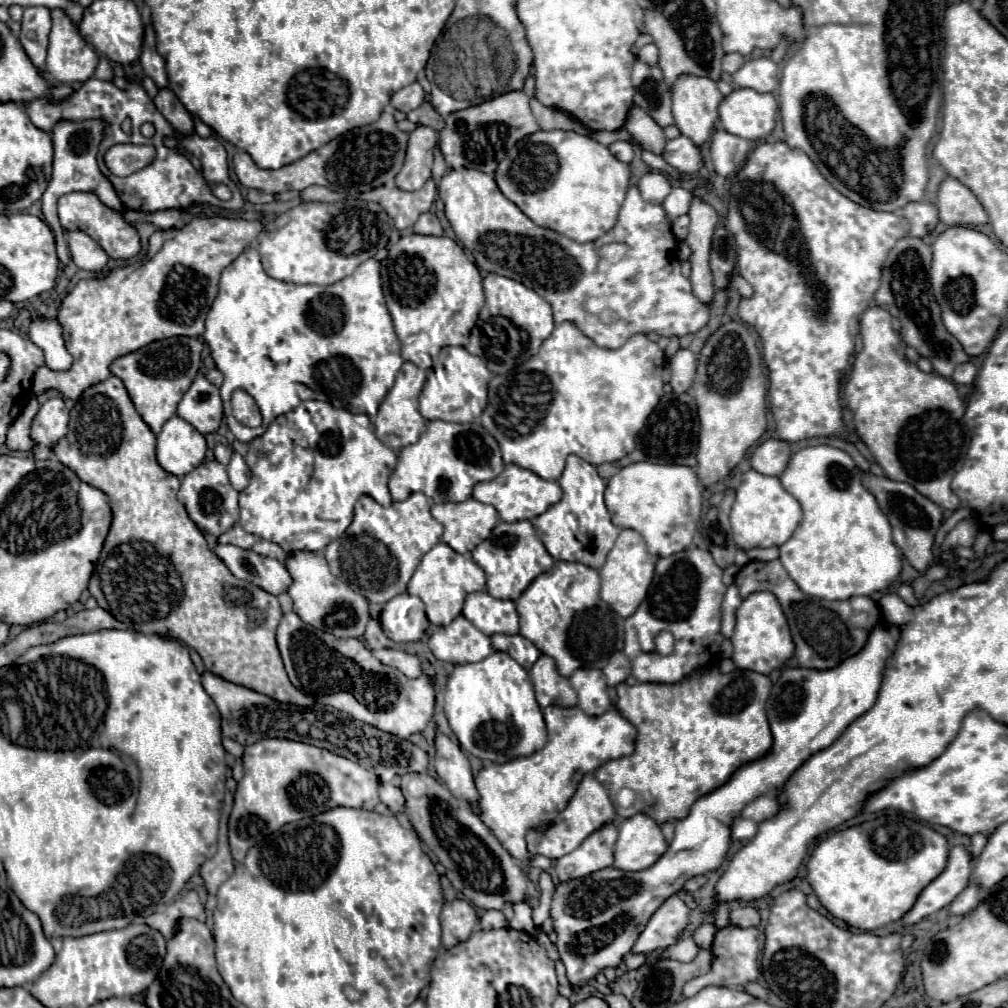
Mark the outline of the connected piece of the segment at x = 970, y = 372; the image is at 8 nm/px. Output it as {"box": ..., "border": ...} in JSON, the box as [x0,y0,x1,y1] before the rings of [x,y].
{"box":[952,363,976,385],"border":[[[964,363],[964,365],[958,365],[954,375],[952,375],[952,381],[958,383],[958,385],[970,385],[976,377],[976,367],[972,363]]]}

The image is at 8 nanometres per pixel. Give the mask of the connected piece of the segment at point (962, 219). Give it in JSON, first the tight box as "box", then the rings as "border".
{"box":[936,177,988,227],"border":[[[952,177],[940,185],[936,207],[940,211],[940,221],[946,225],[976,227],[988,223],[988,215],[976,195]]]}

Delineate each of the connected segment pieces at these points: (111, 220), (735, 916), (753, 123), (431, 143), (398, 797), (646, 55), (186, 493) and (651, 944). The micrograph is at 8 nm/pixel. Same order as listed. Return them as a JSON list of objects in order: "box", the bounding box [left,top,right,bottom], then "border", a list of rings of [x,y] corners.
[{"box":[56,193,142,259],"border":[[[66,193],[64,197],[58,199],[56,207],[58,207],[60,223],[66,231],[88,233],[94,241],[98,241],[98,245],[108,253],[108,257],[134,259],[140,253],[142,243],[140,243],[140,235],[138,235],[136,227],[132,223],[128,223],[122,213],[108,209],[108,205],[104,205],[94,193]]]},{"box":[730,905,760,927],"border":[[[732,905],[730,907],[730,925],[734,925],[734,927],[758,927],[760,915],[754,907]]]},{"box":[718,89,776,141],"border":[[[734,89],[718,107],[722,127],[748,141],[764,139],[776,123],[776,99],[772,93],[756,93],[754,89]]]},{"box":[396,125,438,191],"border":[[[418,125],[416,131],[410,133],[408,153],[402,171],[396,175],[396,185],[404,191],[422,189],[422,185],[430,179],[432,171],[432,151],[438,143],[436,131],[426,125]]]},{"box":[380,783,404,811],"border":[[[380,783],[380,801],[386,803],[392,811],[402,811],[404,809],[404,795],[398,787],[390,783]]]},{"box":[638,45,658,65],"border":[[[644,45],[640,51],[638,51],[638,59],[640,61],[644,61],[644,63],[648,63],[648,65],[656,65],[658,63],[658,49],[656,49],[656,45]]]},{"box":[178,461,240,537],"border":[[[204,461],[186,477],[182,477],[182,485],[178,491],[178,501],[186,507],[190,519],[206,533],[218,537],[226,533],[240,519],[238,511],[238,491],[230,485],[226,467],[218,461]]]},{"box":[632,897,688,953],"border":[[[668,897],[646,923],[632,953],[650,953],[658,947],[668,947],[678,941],[678,933],[684,929],[688,919],[688,907],[678,897]]]}]

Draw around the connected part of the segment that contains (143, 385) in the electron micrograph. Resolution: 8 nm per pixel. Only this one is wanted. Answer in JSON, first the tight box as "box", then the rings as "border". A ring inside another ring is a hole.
{"box":[110,337,204,435],"border":[[[170,337],[164,341],[154,341],[134,353],[118,357],[110,371],[112,375],[120,377],[130,393],[130,399],[146,421],[146,425],[158,435],[162,425],[176,415],[176,405],[180,397],[190,389],[198,369],[202,365],[202,349],[204,345],[196,337]]]}

